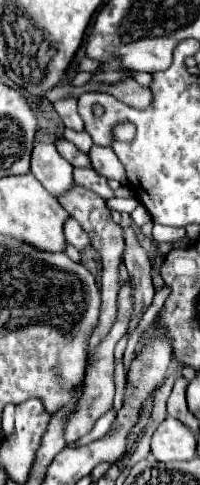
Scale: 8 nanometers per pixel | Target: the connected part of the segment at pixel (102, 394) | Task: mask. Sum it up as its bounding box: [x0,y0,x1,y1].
[65,277,133,441]

